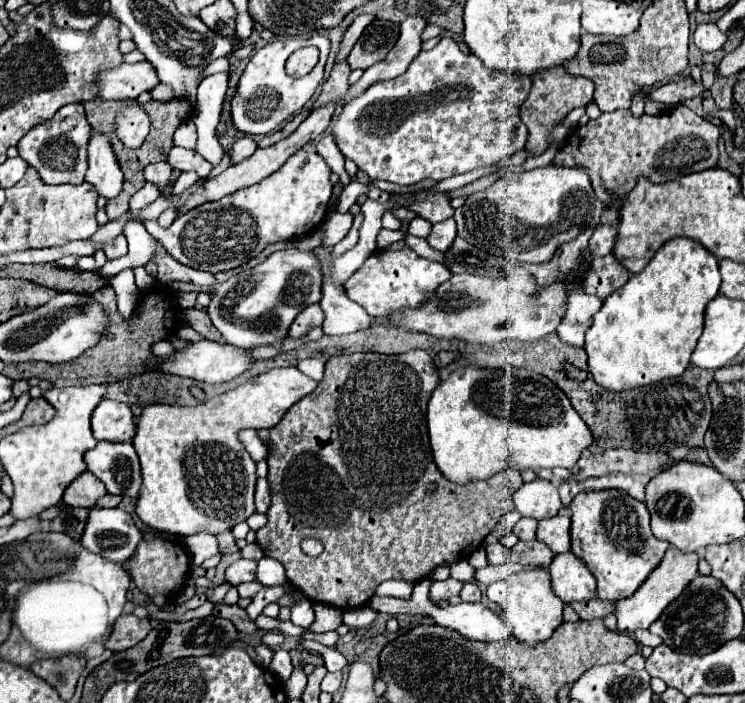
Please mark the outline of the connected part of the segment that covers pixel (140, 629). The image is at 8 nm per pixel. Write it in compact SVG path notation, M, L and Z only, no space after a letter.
M120 614L120 620L112 626L112 636L104 642L104 648L112 652L122 652L142 642L152 630L148 618L136 618L134 614Z

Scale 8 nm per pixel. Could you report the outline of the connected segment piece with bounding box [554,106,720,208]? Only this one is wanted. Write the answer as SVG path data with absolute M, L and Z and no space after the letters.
M688 106L656 116L642 114L640 118L634 118L630 110L616 110L604 112L598 120L572 130L554 164L584 170L590 176L596 196L610 208L624 200L640 176L652 184L662 184L692 172L716 168L720 158L718 140L720 124L696 116Z

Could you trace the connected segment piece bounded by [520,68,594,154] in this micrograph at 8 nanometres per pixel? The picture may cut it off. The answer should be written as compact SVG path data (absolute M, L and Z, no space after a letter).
M552 68L548 72L540 72L536 78L532 78L532 90L520 108L520 118L526 124L528 136L530 136L530 152L542 150L542 154L544 154L544 150L548 148L550 136L552 136L552 128L556 124L560 124L568 116L570 110L574 110L578 106L586 106L592 100L592 94L594 94L594 84L588 78L570 76L564 68Z

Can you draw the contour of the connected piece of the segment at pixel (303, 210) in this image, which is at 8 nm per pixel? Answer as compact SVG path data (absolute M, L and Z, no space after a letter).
M294 152L274 174L218 202L206 202L178 220L164 234L164 248L182 264L210 274L226 272L256 258L268 244L296 240L324 222L332 196L332 170L318 152Z

